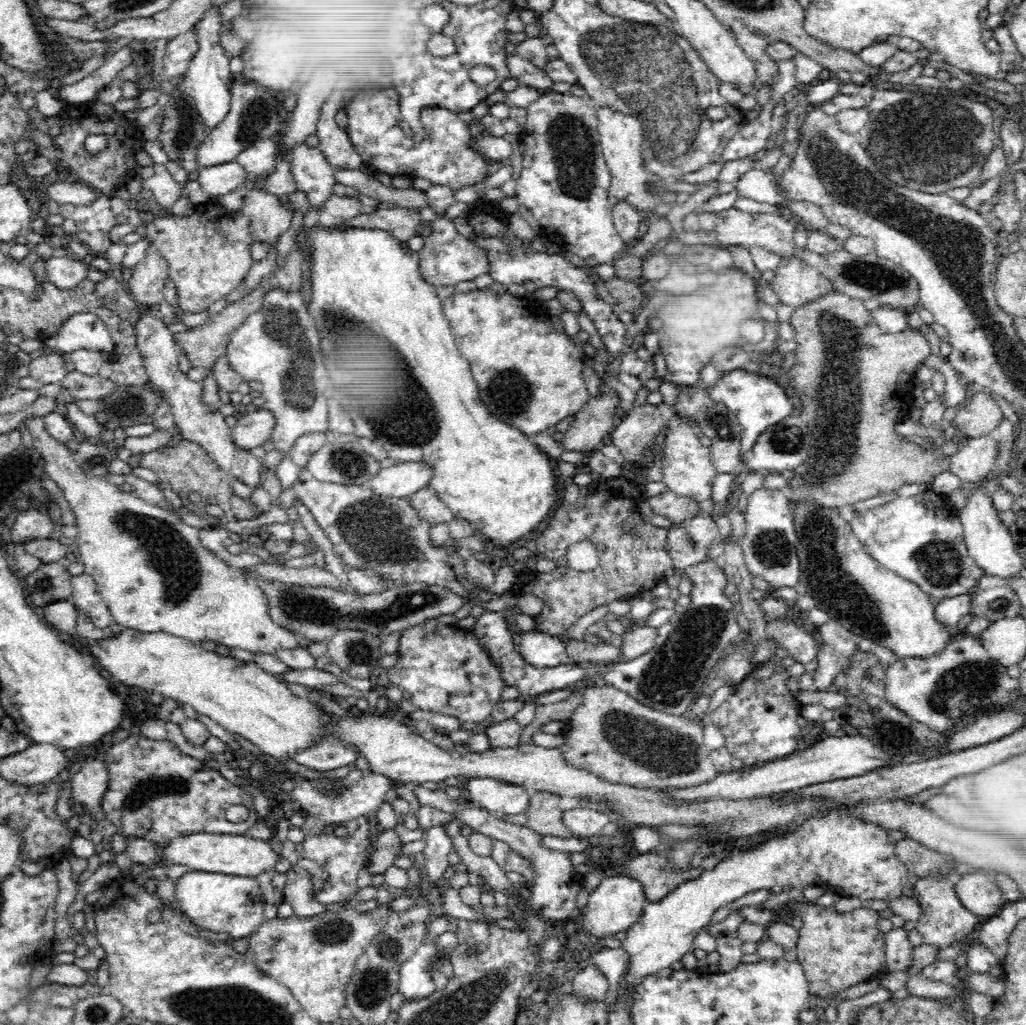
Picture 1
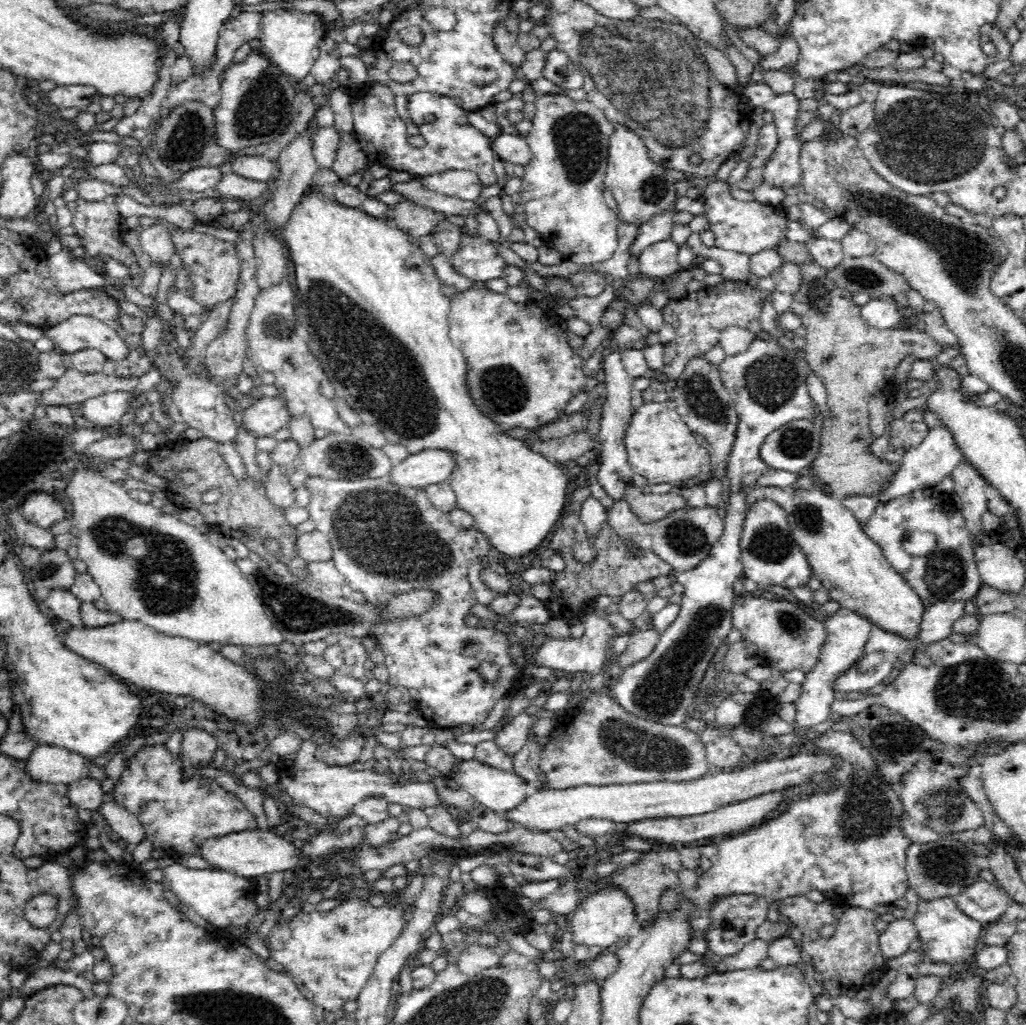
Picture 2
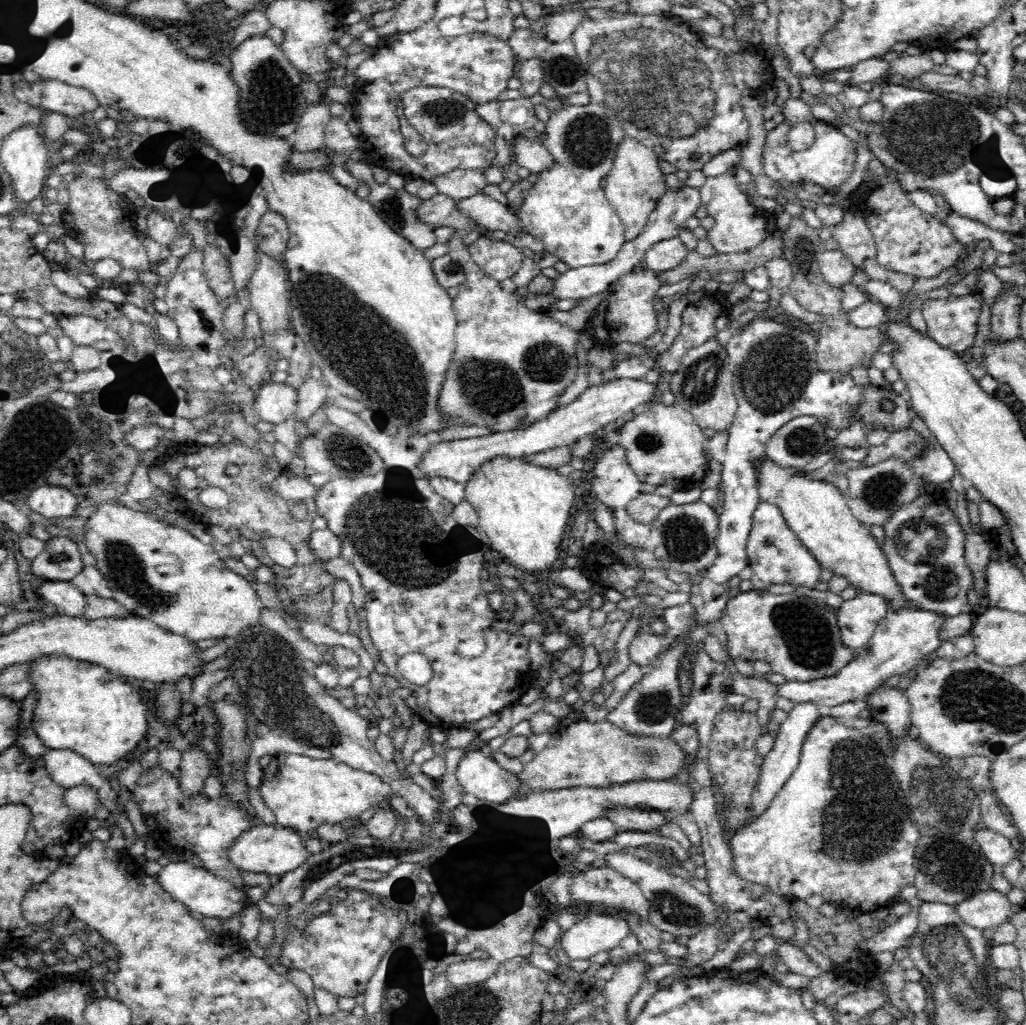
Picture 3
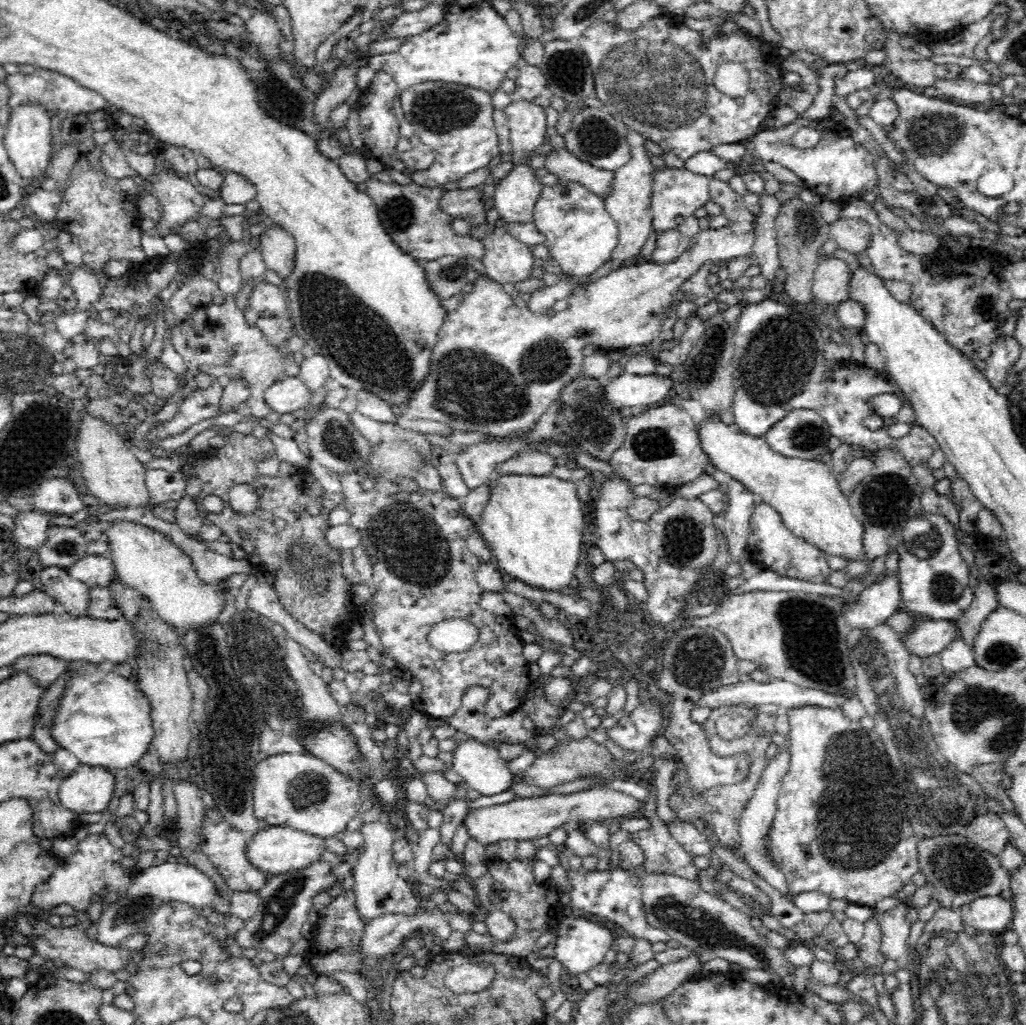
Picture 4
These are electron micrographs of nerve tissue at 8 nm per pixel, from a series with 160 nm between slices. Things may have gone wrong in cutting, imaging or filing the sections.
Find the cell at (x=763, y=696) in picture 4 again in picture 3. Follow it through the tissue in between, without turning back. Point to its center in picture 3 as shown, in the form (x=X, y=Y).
(x=902, y=638)

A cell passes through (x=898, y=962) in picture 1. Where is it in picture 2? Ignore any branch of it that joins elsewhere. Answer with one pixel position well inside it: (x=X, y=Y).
(x=896, y=940)

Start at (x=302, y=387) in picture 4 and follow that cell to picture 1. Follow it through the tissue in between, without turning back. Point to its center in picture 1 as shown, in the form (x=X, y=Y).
(x=254, y=429)

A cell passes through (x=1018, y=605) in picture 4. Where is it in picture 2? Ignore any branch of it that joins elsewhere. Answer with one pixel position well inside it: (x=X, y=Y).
(x=999, y=568)

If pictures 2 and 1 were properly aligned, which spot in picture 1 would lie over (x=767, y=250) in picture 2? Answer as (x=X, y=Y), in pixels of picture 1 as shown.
(x=767, y=250)

